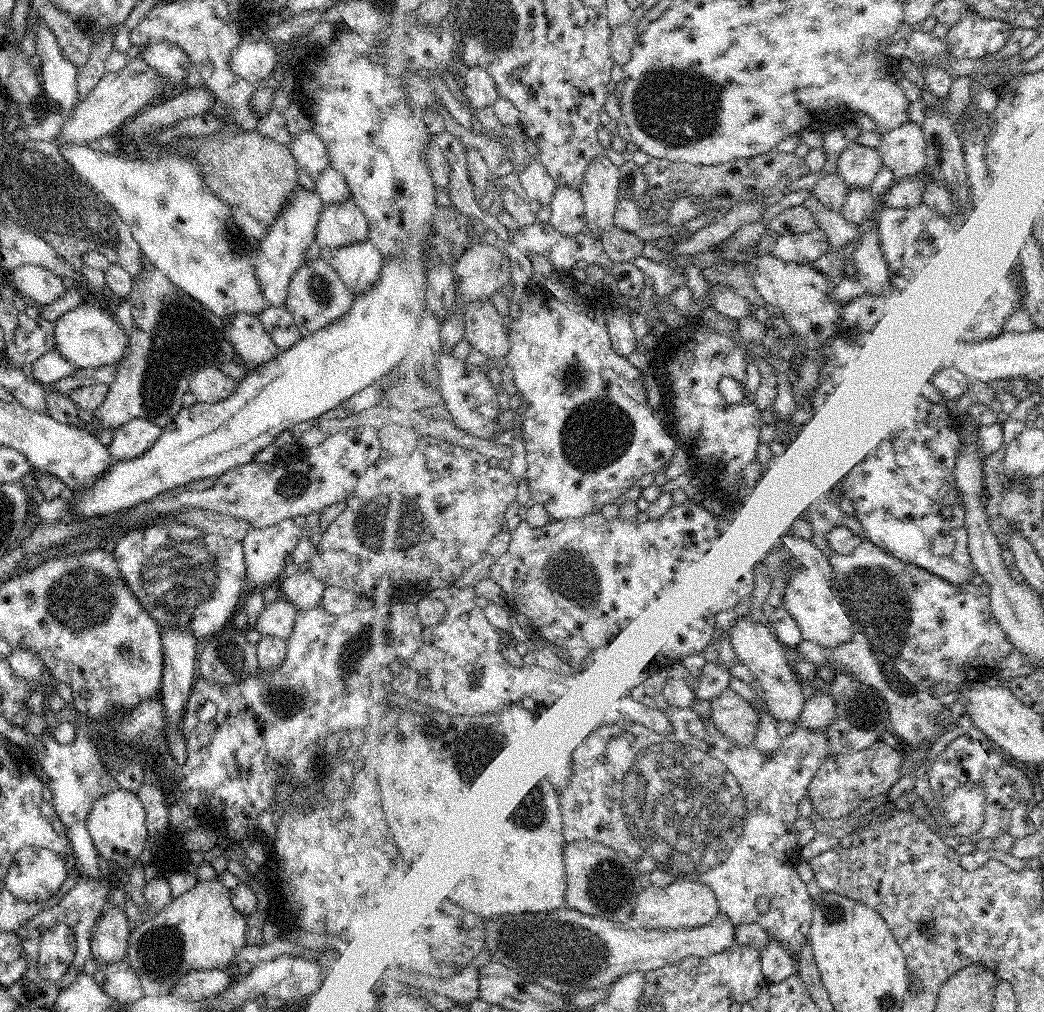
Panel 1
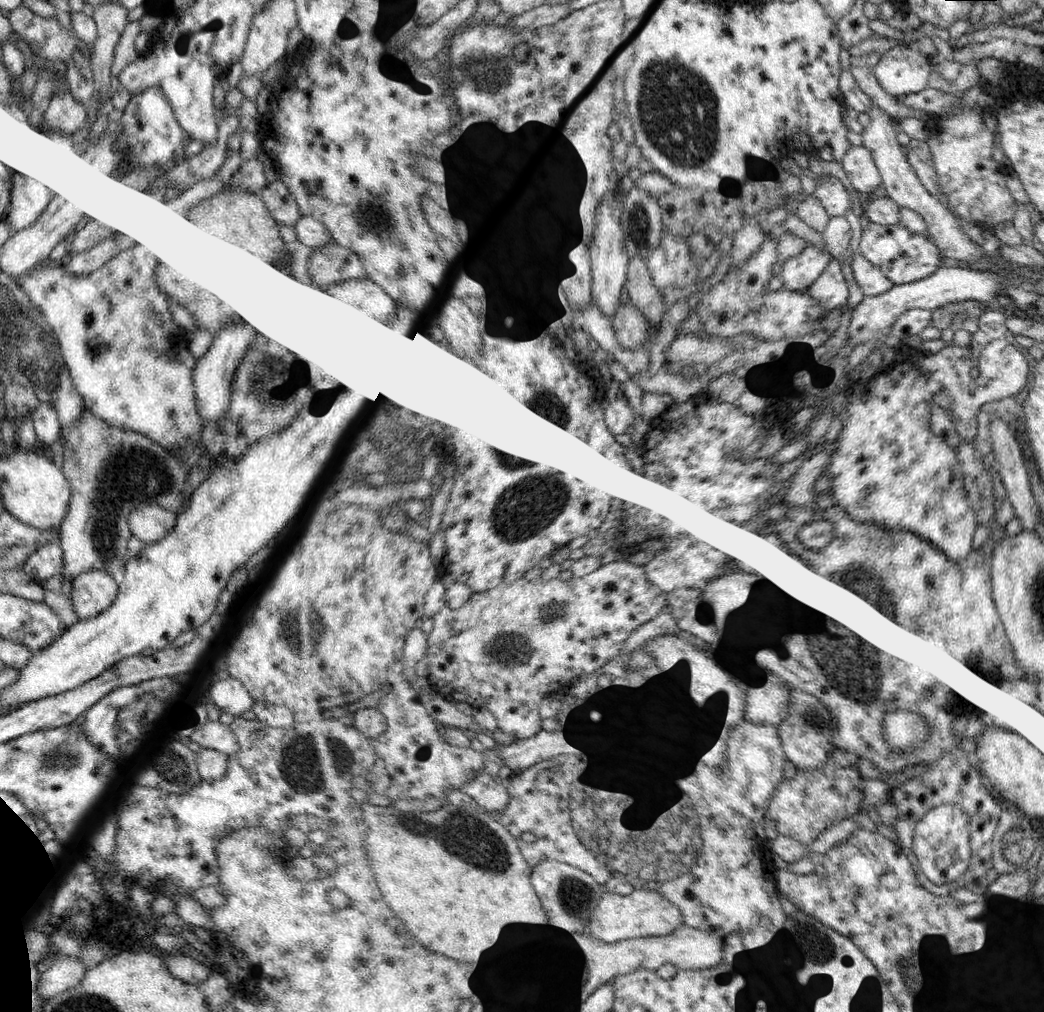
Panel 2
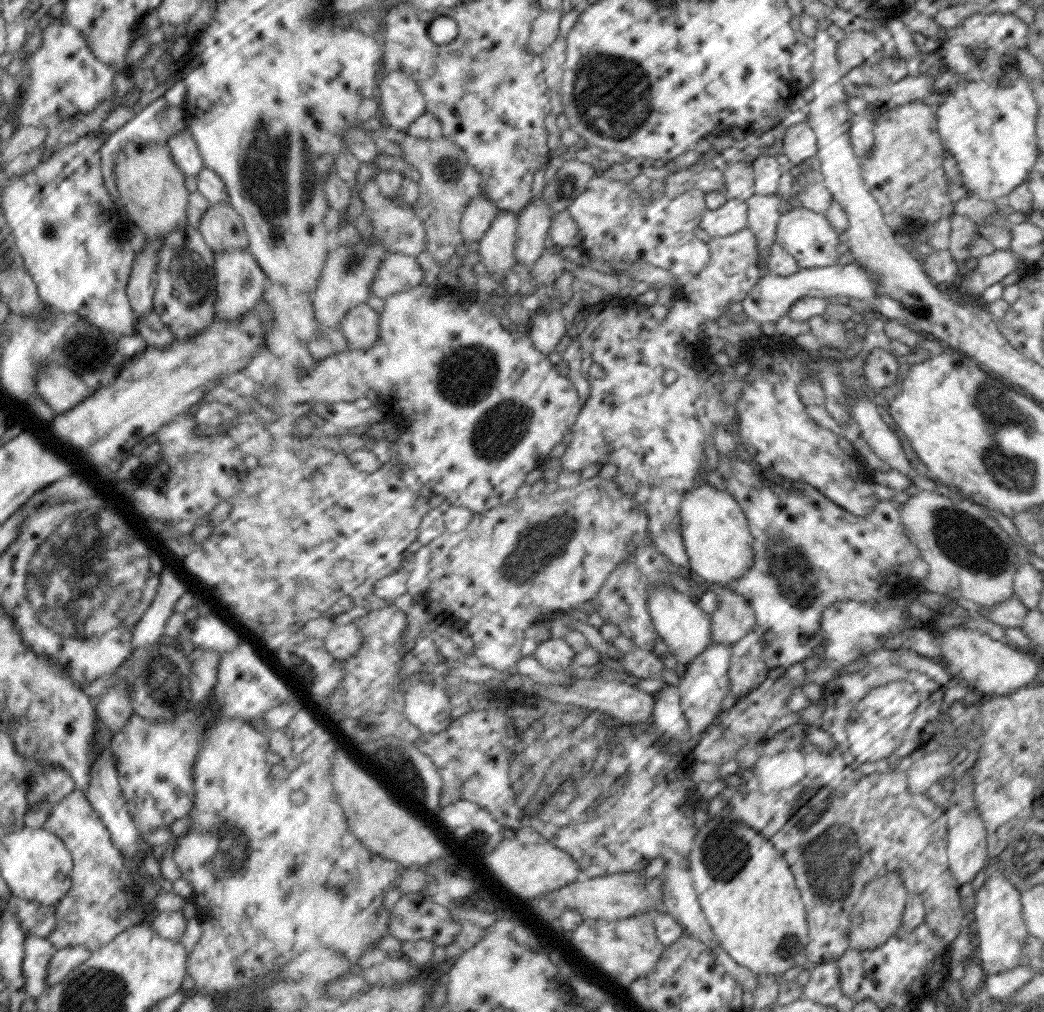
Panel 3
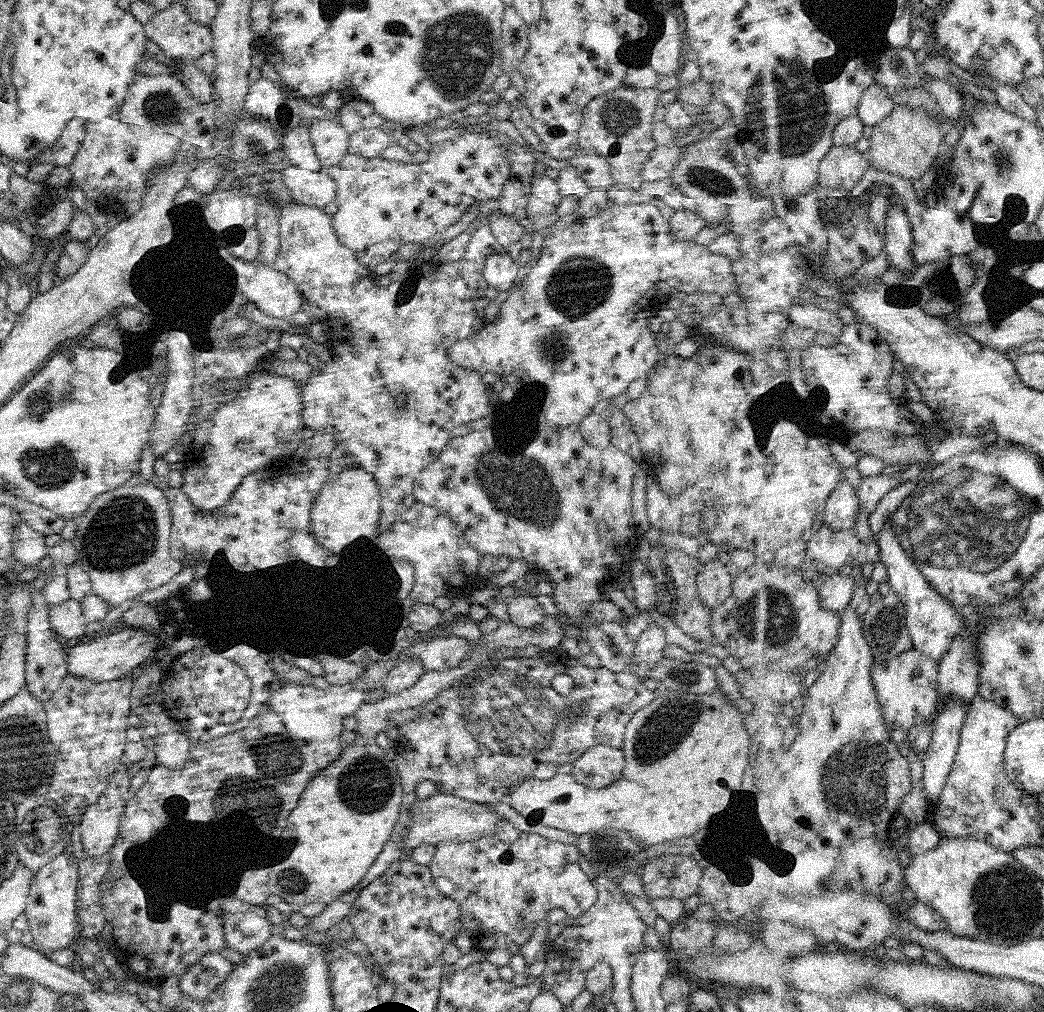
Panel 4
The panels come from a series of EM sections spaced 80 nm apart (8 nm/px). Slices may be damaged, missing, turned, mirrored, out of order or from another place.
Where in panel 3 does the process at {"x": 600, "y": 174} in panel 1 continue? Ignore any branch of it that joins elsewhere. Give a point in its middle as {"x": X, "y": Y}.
{"x": 536, "y": 222}

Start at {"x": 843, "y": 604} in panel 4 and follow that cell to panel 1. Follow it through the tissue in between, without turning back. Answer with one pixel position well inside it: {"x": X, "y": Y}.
{"x": 276, "y": 619}

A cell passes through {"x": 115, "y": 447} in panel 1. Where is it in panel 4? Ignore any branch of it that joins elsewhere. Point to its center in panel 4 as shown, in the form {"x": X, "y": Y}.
{"x": 1039, "y": 371}

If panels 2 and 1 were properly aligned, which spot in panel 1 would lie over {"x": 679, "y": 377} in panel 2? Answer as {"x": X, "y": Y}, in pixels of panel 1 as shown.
{"x": 672, "y": 297}

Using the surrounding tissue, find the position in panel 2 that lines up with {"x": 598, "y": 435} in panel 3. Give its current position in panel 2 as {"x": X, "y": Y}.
{"x": 624, "y": 532}

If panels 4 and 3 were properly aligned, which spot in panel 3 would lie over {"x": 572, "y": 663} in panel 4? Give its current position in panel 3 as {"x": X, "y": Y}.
{"x": 501, "y": 705}

